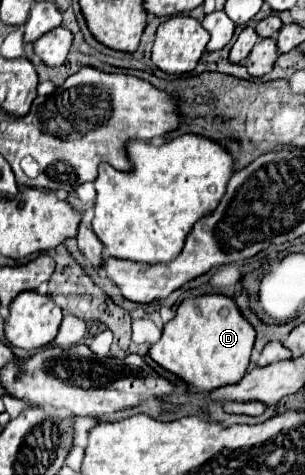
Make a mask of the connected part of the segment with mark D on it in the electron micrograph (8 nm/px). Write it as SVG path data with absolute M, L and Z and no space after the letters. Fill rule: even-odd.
M207 294L187 298L175 318L165 324L163 336L151 346L149 356L167 372L187 384L187 392L213 392L221 386L237 384L249 366L255 330L245 322L233 298Z

